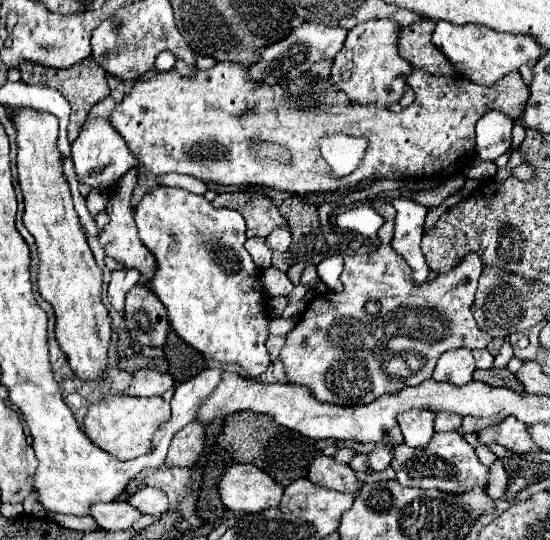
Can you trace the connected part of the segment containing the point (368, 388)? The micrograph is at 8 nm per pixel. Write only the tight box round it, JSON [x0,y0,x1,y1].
[280,202,492,406]

